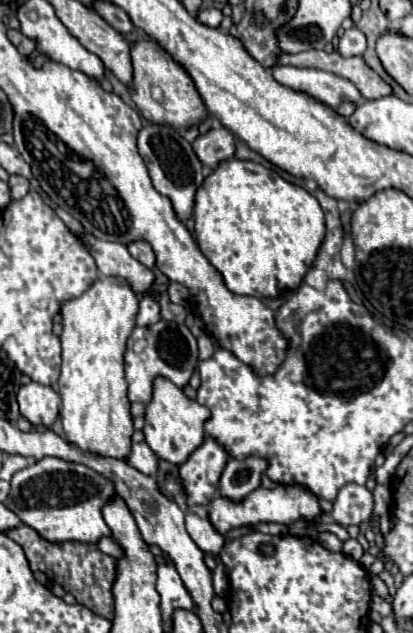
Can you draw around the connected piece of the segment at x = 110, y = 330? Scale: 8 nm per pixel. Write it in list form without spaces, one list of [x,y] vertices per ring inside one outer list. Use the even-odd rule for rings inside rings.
[[[100,278],[80,298],[68,300],[62,306],[62,370],[58,380],[58,394],[62,398],[62,426],[66,440],[78,446],[82,452],[98,454],[102,458],[126,460],[132,446],[132,414],[130,400],[126,396],[128,384],[124,380],[124,352],[126,340],[134,330],[134,316],[138,312],[138,300],[132,288],[122,278]]]

